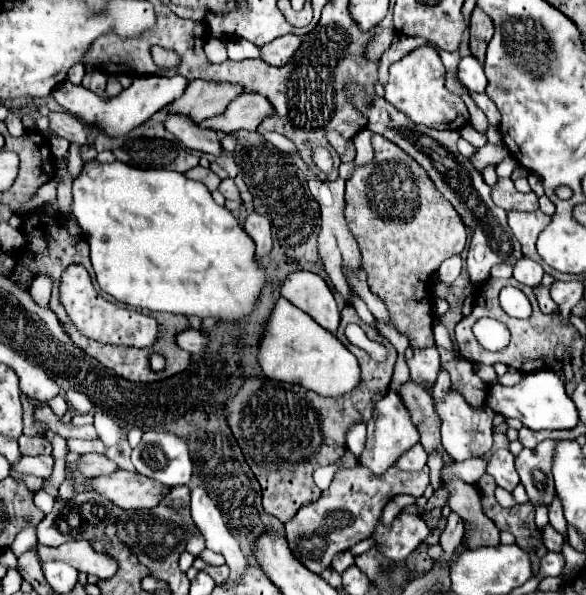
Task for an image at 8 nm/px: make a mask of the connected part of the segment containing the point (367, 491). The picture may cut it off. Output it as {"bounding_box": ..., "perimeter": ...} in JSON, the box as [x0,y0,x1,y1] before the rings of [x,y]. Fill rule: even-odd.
{"bounding_box":[285,466,429,574],"perimeter":[[[355,466],[351,470],[337,470],[331,486],[321,494],[321,498],[313,504],[303,506],[297,516],[285,524],[289,548],[303,566],[307,566],[315,574],[321,574],[323,570],[331,568],[331,562],[339,552],[371,536],[389,498],[397,494],[421,496],[427,484],[429,476],[421,470],[401,472],[397,468],[389,468],[381,476],[373,474],[363,466]]]}

